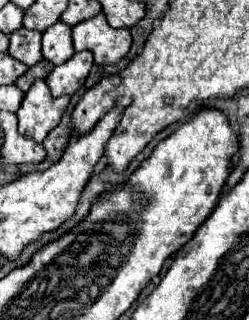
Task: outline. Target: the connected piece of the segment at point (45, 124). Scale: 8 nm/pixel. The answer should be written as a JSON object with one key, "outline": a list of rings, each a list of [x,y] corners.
{"outline":[[[36,79],[30,91],[24,95],[20,109],[16,111],[20,135],[26,135],[36,143],[42,143],[46,135],[60,123],[68,103],[68,95],[54,99],[44,79]]]}

